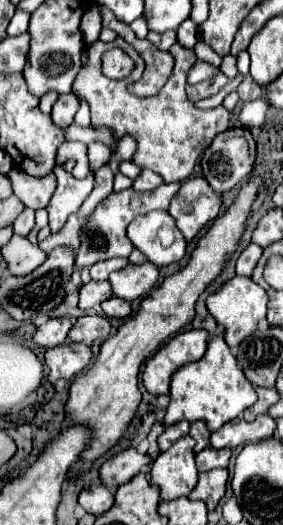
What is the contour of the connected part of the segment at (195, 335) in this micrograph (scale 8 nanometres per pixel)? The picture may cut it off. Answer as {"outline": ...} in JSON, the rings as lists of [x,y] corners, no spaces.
{"outline":[[[191,329],[177,333],[163,349],[159,349],[145,365],[143,383],[153,395],[169,395],[171,375],[193,361],[199,361],[207,349],[207,331]]]}

